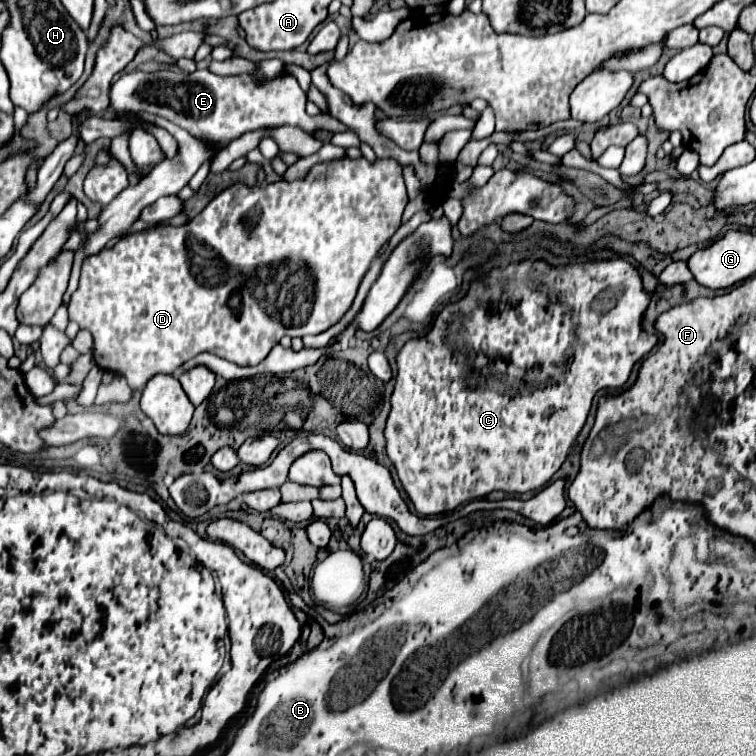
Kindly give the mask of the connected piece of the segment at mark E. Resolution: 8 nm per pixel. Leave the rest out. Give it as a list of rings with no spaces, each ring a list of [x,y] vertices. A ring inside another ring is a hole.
[[[207,69],[193,73],[135,71],[121,75],[111,87],[111,107],[117,113],[137,113],[143,109],[159,117],[165,117],[175,125],[187,129],[191,135],[215,145],[215,153],[223,149],[231,139],[237,139],[239,135],[261,127],[297,125],[307,133],[313,133],[315,129],[347,131],[347,127],[333,117],[309,117],[305,113],[305,103],[307,97],[293,75],[287,75],[287,79],[275,79],[275,83],[255,83],[255,79],[251,79],[251,75],[245,73],[221,77]]]

